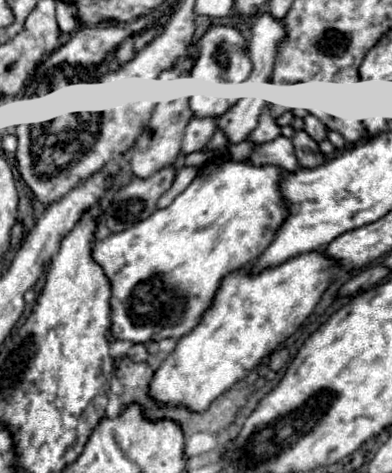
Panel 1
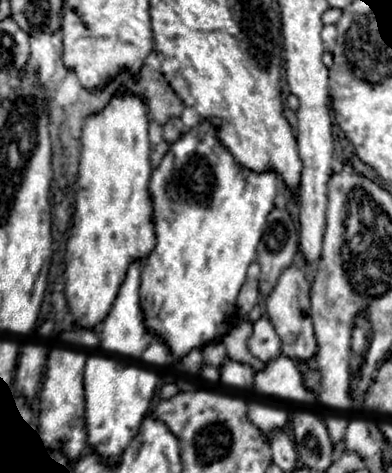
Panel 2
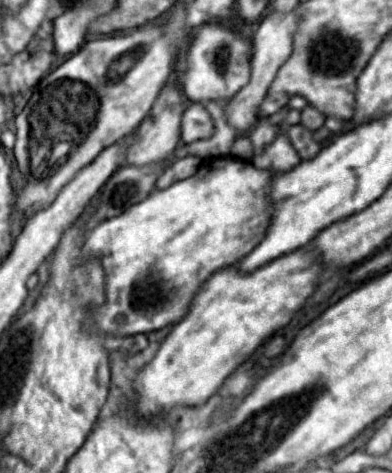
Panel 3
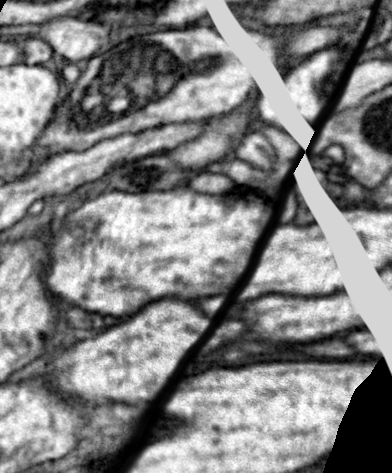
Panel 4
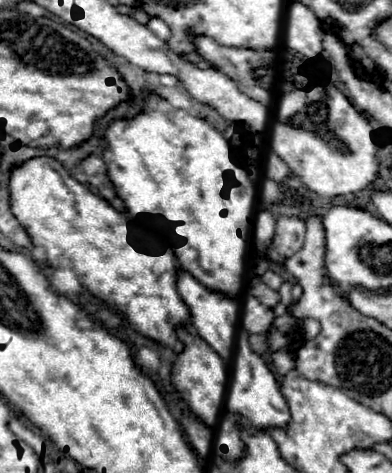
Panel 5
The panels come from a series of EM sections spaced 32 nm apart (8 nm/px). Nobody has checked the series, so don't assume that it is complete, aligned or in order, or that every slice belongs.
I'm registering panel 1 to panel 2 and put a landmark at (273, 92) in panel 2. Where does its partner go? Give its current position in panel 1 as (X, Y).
(40, 317)

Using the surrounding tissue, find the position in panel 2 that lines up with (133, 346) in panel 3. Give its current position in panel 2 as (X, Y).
(171, 125)

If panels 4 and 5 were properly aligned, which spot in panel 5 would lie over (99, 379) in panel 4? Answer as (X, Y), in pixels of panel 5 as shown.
(44, 209)

